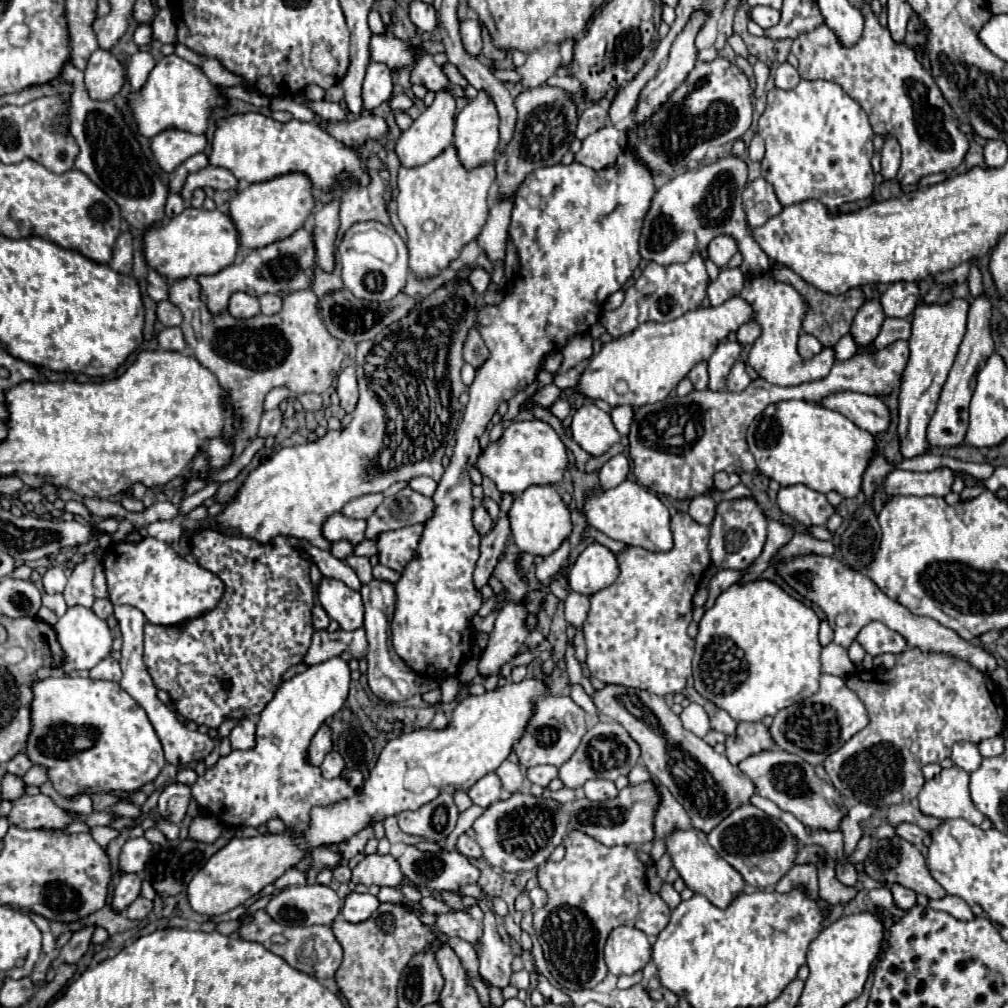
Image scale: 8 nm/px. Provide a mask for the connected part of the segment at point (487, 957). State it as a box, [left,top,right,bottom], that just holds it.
[479,914,513,988]

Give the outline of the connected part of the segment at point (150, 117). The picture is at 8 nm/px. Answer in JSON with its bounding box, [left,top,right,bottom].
[127,54,225,138]

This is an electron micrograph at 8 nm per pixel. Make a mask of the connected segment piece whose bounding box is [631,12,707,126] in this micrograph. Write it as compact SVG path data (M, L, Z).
M695 12L695 14L691 16L691 20L689 20L689 24L685 26L685 30L677 36L677 40L675 40L673 46L671 46L671 52L669 52L669 58L667 58L665 66L661 66L661 70L655 74L655 78L651 78L651 80L645 84L645 88L641 90L639 102L637 102L637 106L635 106L635 118L633 118L633 124L631 124L631 126L639 126L639 124L647 122L647 120L667 102L667 98L683 84L683 80L687 78L687 74L693 70L693 66L695 66L695 62L697 62L695 36L697 36L697 32L703 28L705 20L707 20L707 16L705 16L703 12Z

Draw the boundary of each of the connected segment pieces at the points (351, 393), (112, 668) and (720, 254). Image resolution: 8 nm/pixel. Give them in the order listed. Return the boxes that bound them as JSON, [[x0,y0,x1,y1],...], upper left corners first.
[[337,366,359,412],[89,656,121,682],[707,234,739,268]]

